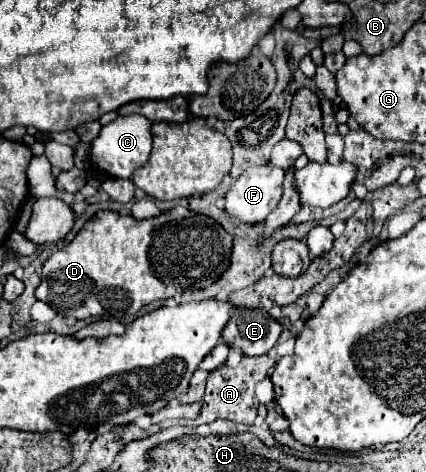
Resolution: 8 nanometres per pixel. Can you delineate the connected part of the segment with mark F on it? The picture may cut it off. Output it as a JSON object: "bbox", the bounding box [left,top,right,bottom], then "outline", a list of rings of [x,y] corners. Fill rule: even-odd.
{"bbox":[226,165,284,223],"outline":[[[272,165],[250,167],[226,193],[226,213],[242,223],[262,223],[282,199],[284,171]]]}

